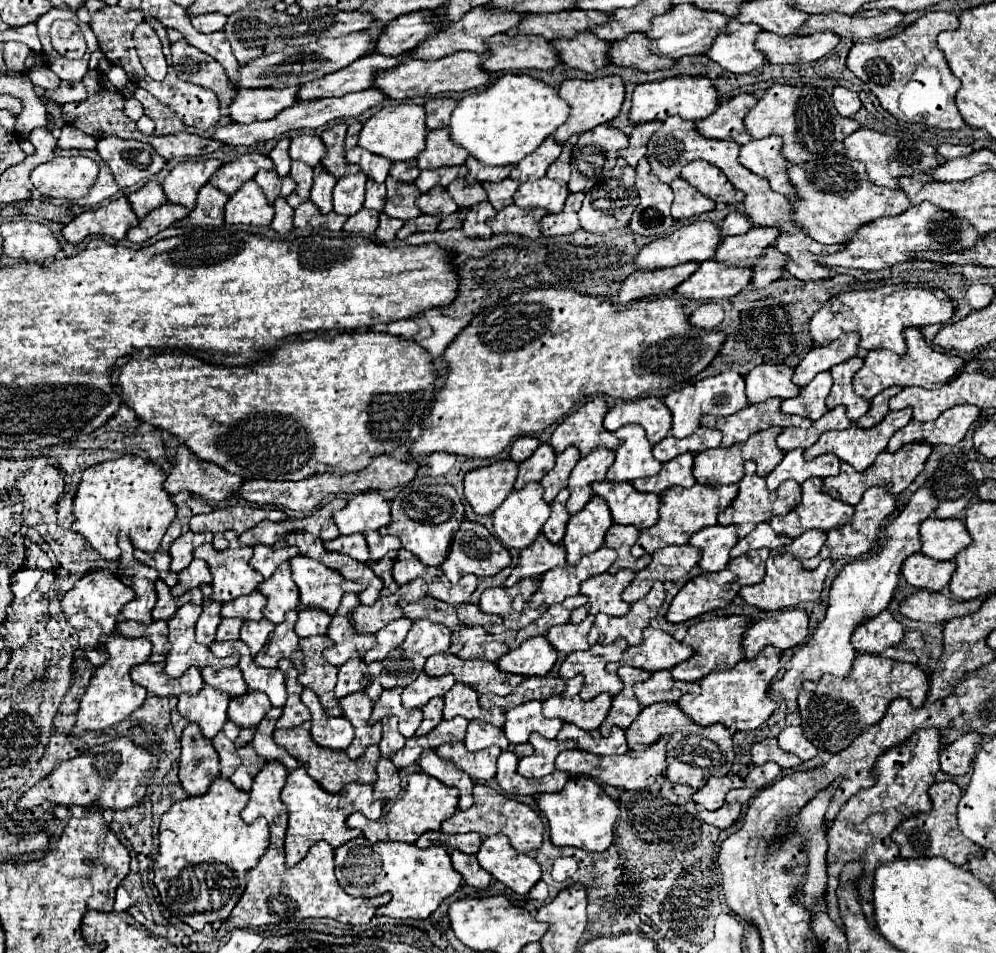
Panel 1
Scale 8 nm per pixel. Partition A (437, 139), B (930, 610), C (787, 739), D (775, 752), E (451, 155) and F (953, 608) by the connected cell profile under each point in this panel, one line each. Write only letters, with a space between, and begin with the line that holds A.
A E
B F
C
D

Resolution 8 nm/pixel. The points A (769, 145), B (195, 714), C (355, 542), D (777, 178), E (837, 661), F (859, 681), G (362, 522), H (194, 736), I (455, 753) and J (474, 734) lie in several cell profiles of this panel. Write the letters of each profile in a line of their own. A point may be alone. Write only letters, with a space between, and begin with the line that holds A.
A D
B
C
E
F
G
H
I
J

